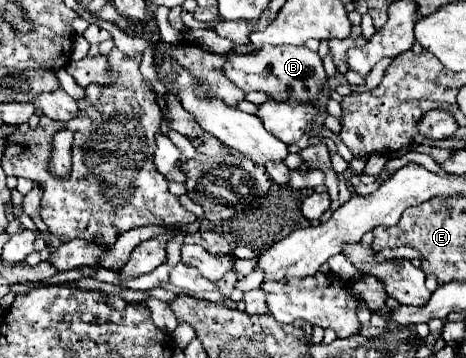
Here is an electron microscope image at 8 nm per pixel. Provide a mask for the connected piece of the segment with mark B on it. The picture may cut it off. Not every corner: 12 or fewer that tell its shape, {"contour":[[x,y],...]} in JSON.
{"contour":[[235,46],[223,74],[243,92],[311,102],[325,86],[305,46]]}

